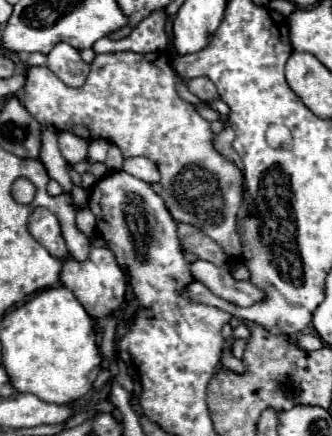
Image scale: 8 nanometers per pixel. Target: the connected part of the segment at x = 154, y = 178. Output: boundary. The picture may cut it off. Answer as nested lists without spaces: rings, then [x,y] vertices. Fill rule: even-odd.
[[[136,156],[136,158],[126,158],[124,162],[124,172],[152,184],[152,182],[158,182],[160,180],[160,174],[158,174],[158,168],[154,162],[150,162],[148,158],[142,158],[142,156]]]

